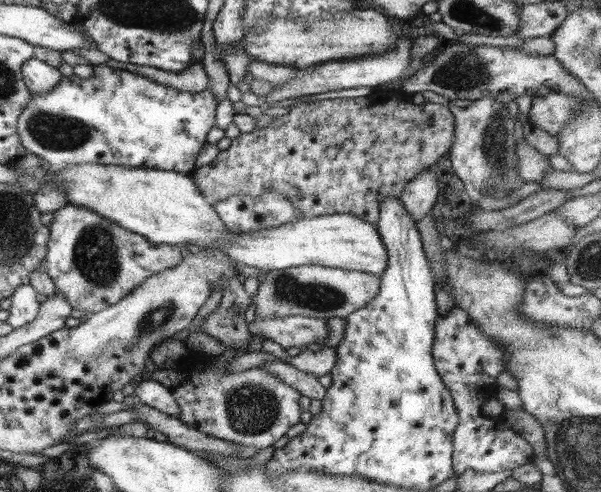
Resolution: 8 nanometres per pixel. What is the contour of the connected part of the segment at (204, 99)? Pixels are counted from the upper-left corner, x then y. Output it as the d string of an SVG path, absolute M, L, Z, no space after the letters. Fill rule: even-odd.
M104 64L91 66L92 72L89 78L81 78L75 74L73 76L62 76L59 84L48 93L42 95L32 95L32 98L24 107L23 113L20 115L19 124L17 124L17 133L21 139L23 147L41 159L47 161L49 170L63 170L67 166L74 166L81 163L101 163L103 165L120 165L127 167L142 167L151 169L160 169L163 171L192 174L196 169L195 160L207 142L207 133L211 131L211 127L215 127L215 113L218 105L218 100L215 98L215 93L212 93L209 85L200 93L186 93L179 91L173 87L159 84L145 76L128 72L127 70L109 67Z

